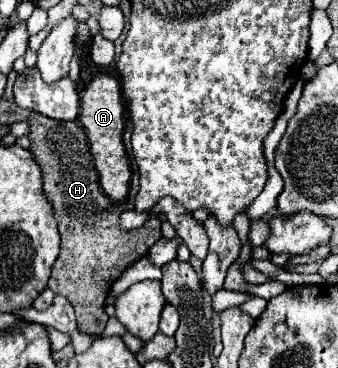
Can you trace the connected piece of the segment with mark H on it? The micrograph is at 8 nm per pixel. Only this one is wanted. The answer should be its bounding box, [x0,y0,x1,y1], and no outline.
[26,114,162,336]

